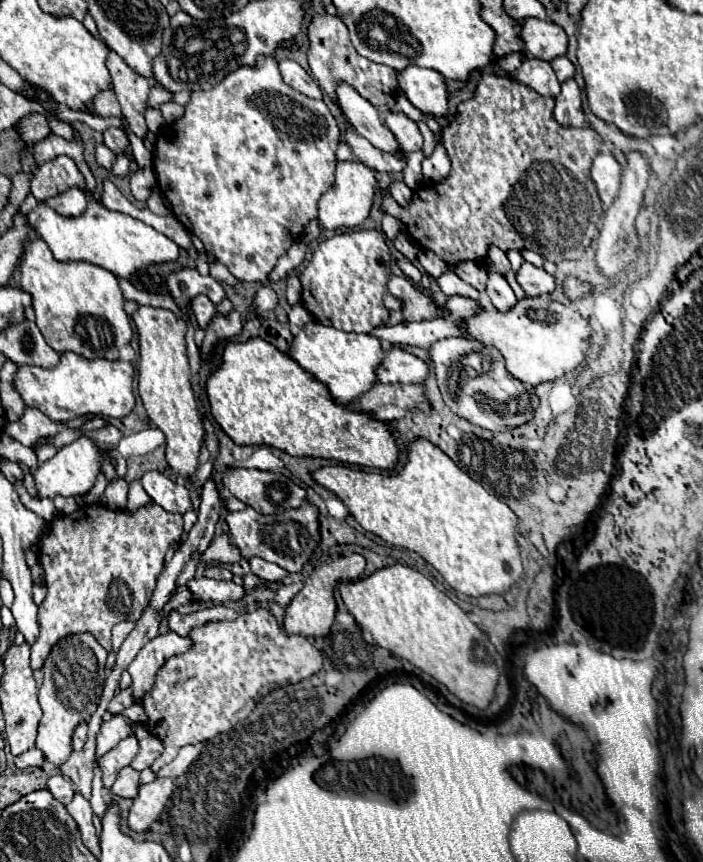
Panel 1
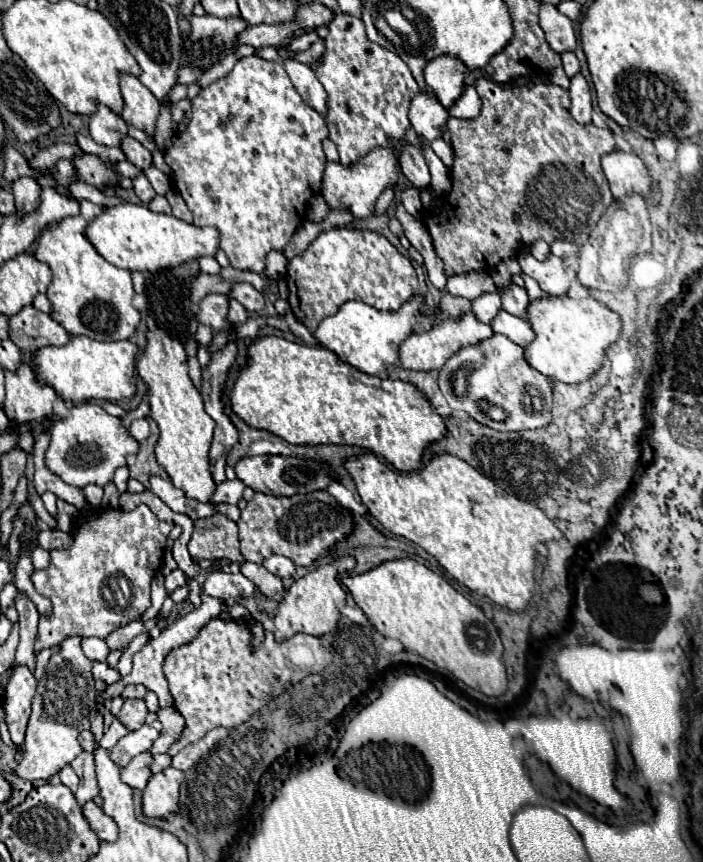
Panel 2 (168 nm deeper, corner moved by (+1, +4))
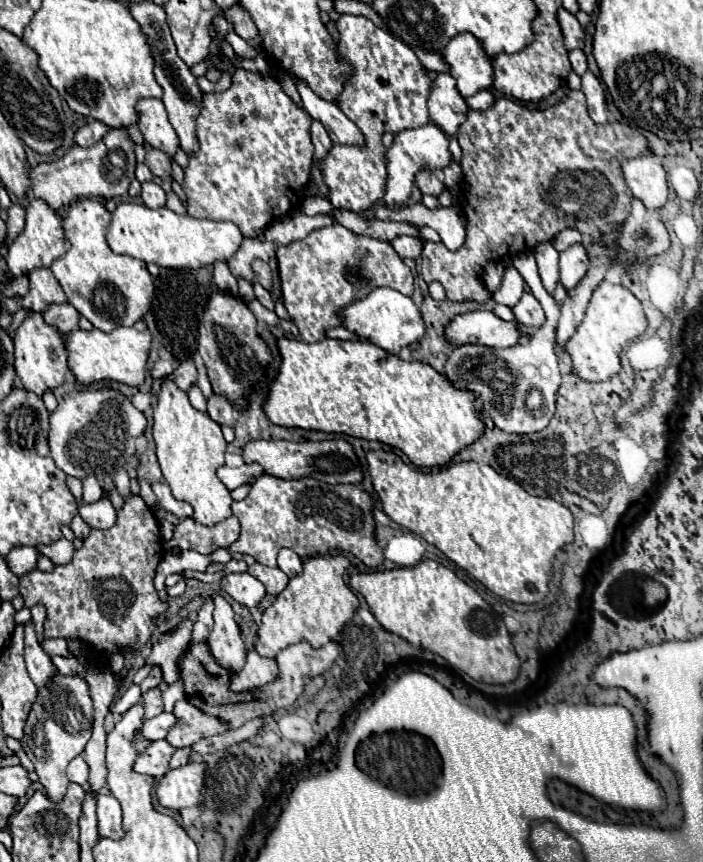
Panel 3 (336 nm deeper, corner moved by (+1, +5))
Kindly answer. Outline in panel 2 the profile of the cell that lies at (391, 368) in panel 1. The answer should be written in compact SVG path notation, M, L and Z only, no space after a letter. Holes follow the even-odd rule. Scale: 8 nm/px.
M464 313L460 321L454 321L454 319L446 319L442 321L440 327L434 327L432 331L426 331L422 335L416 335L412 333L402 345L400 345L400 353L398 353L398 359L400 359L400 367L408 369L408 371L432 371L432 369L440 369L446 359L456 353L462 345L474 345L474 343L480 343L488 337L492 337L492 327L490 325L484 325L480 323L474 313Z

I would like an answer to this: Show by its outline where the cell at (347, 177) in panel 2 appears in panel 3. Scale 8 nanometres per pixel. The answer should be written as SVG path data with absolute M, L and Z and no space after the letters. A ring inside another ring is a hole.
M426 124L414 130L402 130L400 134L394 136L394 144L386 152L386 166L388 166L388 190L384 198L380 200L382 206L400 206L410 198L410 190L414 186L414 178L422 170L442 170L450 166L452 162L452 152L448 148L450 140L448 134L436 126L436 124Z

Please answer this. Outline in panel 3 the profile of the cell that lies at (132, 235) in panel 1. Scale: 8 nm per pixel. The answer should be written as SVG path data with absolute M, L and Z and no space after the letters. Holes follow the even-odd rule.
M124 202L112 214L108 230L108 244L118 254L128 254L146 264L160 264L166 268L202 268L216 260L230 260L240 248L244 236L234 222L200 220L190 214L180 216L168 208L148 208L144 204Z

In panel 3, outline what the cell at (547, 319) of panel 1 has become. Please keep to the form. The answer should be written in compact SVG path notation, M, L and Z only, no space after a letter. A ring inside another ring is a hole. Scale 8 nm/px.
M602 280L588 302L582 324L572 336L572 342L568 342L568 354L572 356L574 372L582 380L590 380L590 382L608 380L616 376L620 372L620 354L624 346L636 340L638 336L642 336L646 328L648 328L648 320L640 300L628 288Z

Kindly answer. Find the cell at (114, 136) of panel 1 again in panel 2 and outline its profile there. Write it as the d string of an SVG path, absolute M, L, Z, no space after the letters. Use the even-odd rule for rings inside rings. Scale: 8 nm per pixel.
M124 137L122 143L120 143L120 147L122 147L126 159L128 159L132 165L136 165L138 169L146 171L146 169L152 165L152 155L150 155L150 151L148 151L146 147L142 147L136 139Z

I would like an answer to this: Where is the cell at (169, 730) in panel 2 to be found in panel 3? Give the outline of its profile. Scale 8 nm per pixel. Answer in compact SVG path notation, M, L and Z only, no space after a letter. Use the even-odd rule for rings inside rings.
M188 700L176 702L174 714L180 718L180 722L168 732L166 740L172 742L172 746L176 746L176 748L192 746L206 736L216 736L230 728L226 720L198 710Z

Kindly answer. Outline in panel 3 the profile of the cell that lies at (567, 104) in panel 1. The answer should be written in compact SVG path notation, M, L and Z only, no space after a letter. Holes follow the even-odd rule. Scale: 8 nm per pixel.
M588 70L582 76L582 92L588 100L588 112L596 124L608 122L608 106L606 106L606 90L602 82Z

